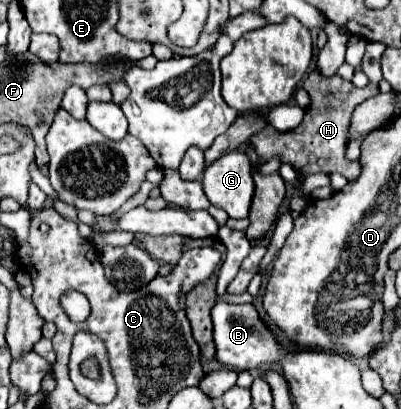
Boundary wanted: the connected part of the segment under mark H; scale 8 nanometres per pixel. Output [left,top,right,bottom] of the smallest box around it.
[249,71,379,189]

